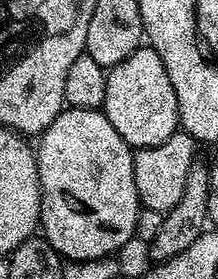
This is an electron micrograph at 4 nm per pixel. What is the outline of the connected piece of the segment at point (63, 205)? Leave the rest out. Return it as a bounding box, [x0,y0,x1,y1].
[35,106,141,262]

